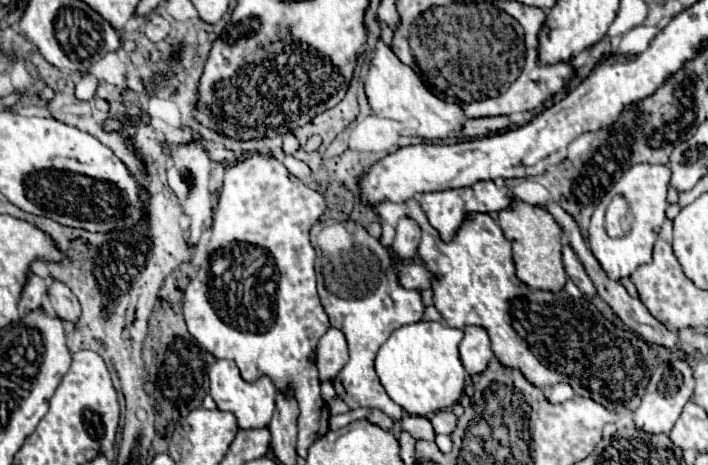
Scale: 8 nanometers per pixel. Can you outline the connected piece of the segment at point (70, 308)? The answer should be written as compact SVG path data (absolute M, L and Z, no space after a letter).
M51 281L49 299L51 299L51 305L53 305L53 309L55 309L55 313L59 315L61 321L71 323L71 325L79 323L81 305L67 285L63 285L59 281Z

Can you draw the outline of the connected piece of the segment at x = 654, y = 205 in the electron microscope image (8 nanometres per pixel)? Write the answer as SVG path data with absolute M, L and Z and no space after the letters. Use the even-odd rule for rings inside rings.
M647 163L633 165L631 169L627 169L627 173L623 173L623 177L613 185L613 189L607 193L607 197L595 209L595 213L591 217L591 225L589 225L589 247L591 247L593 255L597 257L597 261L601 263L601 267L605 269L605 273L609 275L609 279L629 277L639 265L645 265L647 261L651 261L655 237L659 235L663 221L667 219L665 211L669 207L669 201L667 201L669 179L671 179L671 169L665 165L647 165ZM615 193L623 193L633 211L631 231L623 239L611 239L603 227L607 203Z

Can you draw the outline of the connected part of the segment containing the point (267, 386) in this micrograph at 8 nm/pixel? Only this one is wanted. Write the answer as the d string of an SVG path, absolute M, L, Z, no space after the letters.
M221 359L215 361L209 369L209 379L211 379L211 397L217 403L217 409L229 411L237 417L237 423L241 429L263 429L269 427L269 421L275 413L275 401L277 401L277 389L271 383L269 377L261 377L255 383L247 383L241 379L239 369L233 361Z

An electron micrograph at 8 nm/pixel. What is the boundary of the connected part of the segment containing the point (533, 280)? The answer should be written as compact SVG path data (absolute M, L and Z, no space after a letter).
M511 201L507 209L497 213L497 221L505 237L513 243L513 259L517 267L517 277L533 289L561 291L567 281L567 275L561 261L561 227L553 219L553 215L539 205Z

